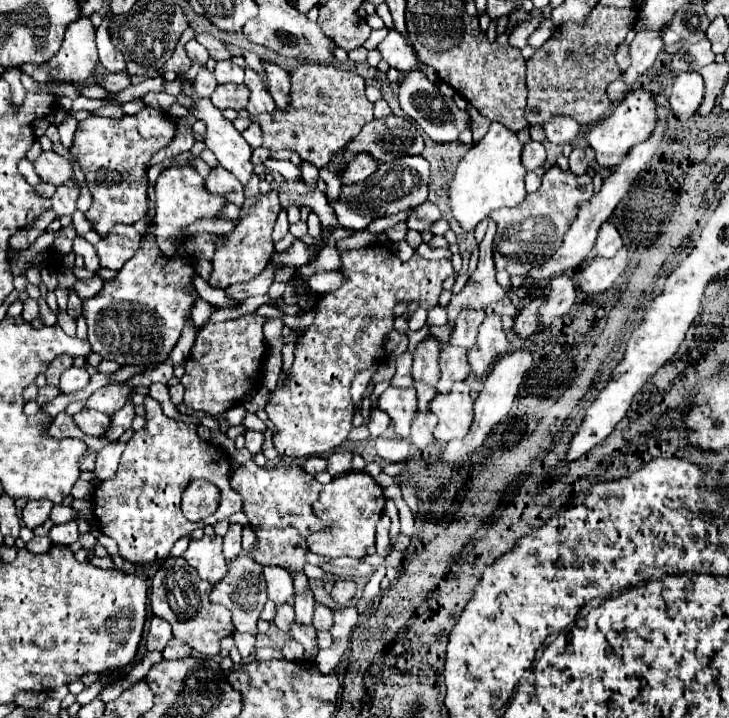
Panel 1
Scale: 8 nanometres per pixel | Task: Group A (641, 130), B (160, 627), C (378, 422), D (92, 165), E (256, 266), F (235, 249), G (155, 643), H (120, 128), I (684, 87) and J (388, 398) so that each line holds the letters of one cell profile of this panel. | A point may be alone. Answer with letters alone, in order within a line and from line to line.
A
B G
C
D H
E F
I
J

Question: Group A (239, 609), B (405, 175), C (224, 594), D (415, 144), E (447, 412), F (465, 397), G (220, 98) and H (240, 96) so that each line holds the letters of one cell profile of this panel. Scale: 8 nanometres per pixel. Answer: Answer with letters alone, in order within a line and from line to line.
A C
B
D
E F
G H

